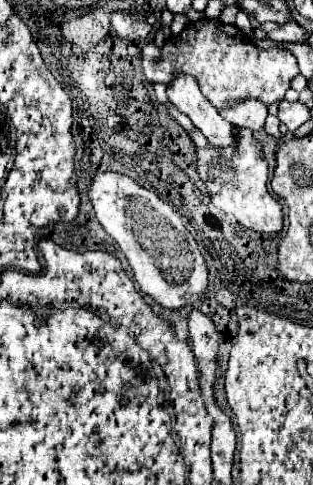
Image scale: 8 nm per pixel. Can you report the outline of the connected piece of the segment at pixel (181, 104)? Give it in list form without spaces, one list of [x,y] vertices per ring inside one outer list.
[[[184,73],[174,75],[166,93],[168,93],[168,101],[178,111],[182,111],[198,131],[202,131],[202,135],[208,139],[210,145],[218,145],[218,147],[236,145],[232,134],[234,125],[226,123],[220,117],[216,107],[198,89],[194,77]]]

